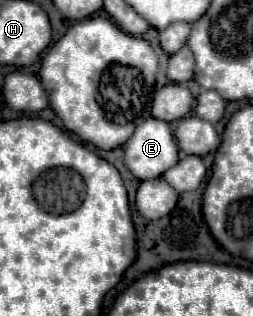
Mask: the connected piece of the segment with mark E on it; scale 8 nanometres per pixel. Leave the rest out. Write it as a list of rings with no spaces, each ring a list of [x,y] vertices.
[[[154,117],[138,125],[124,145],[124,163],[140,181],[162,177],[166,169],[178,163],[178,145],[170,125]]]

